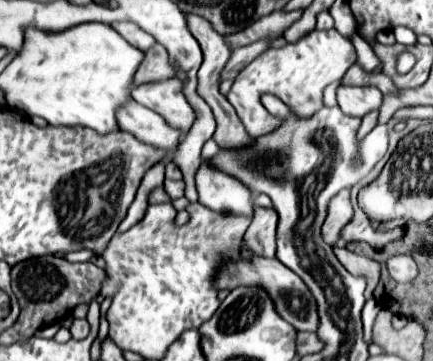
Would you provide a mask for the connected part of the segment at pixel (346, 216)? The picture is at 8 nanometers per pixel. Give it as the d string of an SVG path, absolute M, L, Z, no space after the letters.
M341 190L339 194L335 194L335 198L331 198L327 206L327 218L321 232L323 240L333 246L341 234L341 228L351 220L351 216L353 216L353 208L349 202L349 190Z

